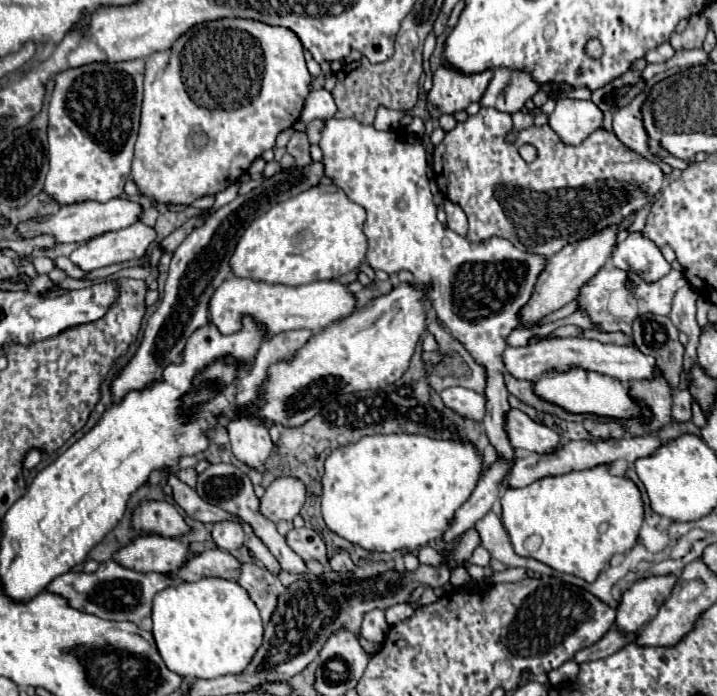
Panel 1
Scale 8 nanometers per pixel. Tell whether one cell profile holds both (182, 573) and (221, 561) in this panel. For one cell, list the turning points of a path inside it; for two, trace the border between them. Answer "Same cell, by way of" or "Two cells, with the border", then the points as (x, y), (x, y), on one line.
Same cell, by way of (201, 561)

